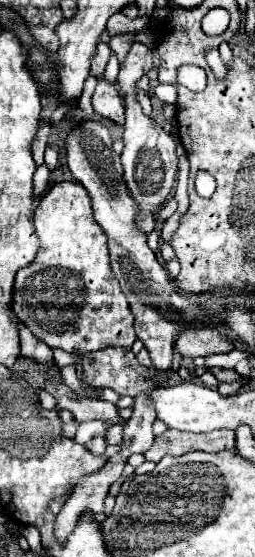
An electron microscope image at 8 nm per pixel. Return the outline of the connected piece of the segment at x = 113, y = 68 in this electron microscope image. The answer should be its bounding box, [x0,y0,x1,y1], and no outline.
[103,52,119,82]

